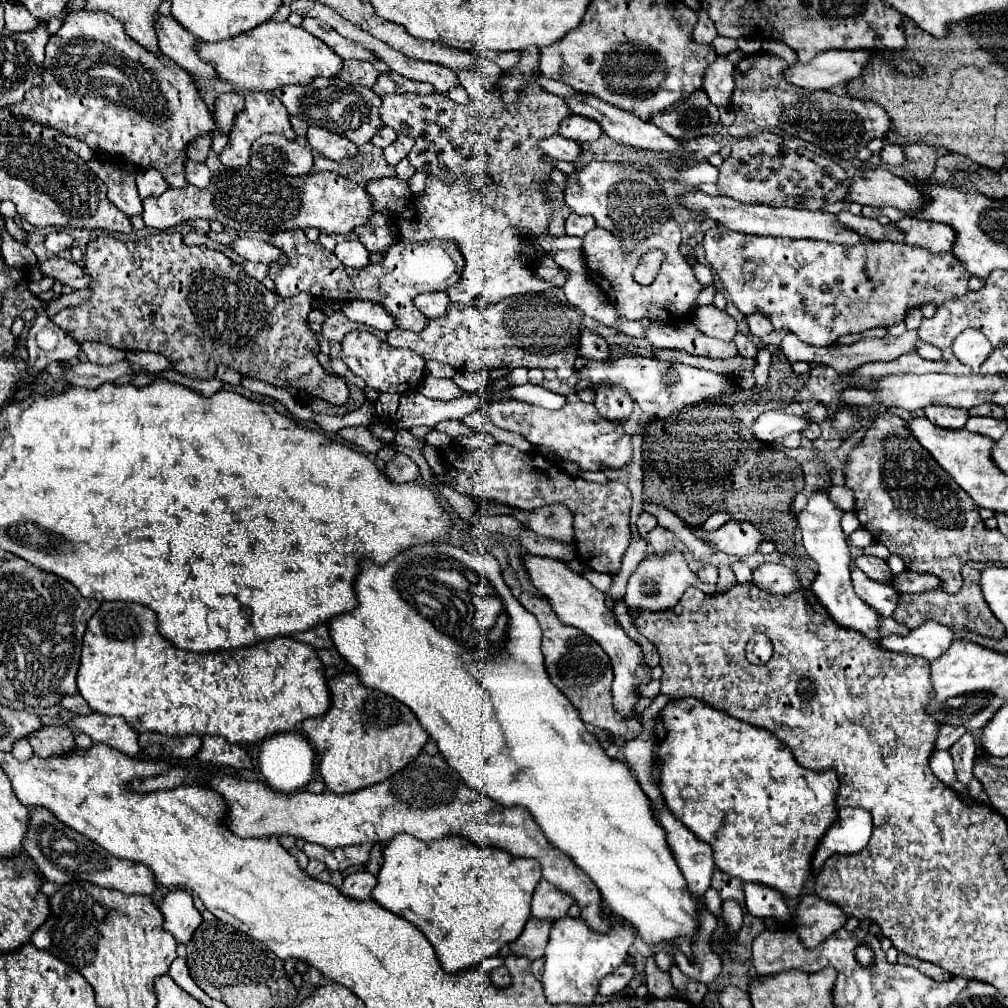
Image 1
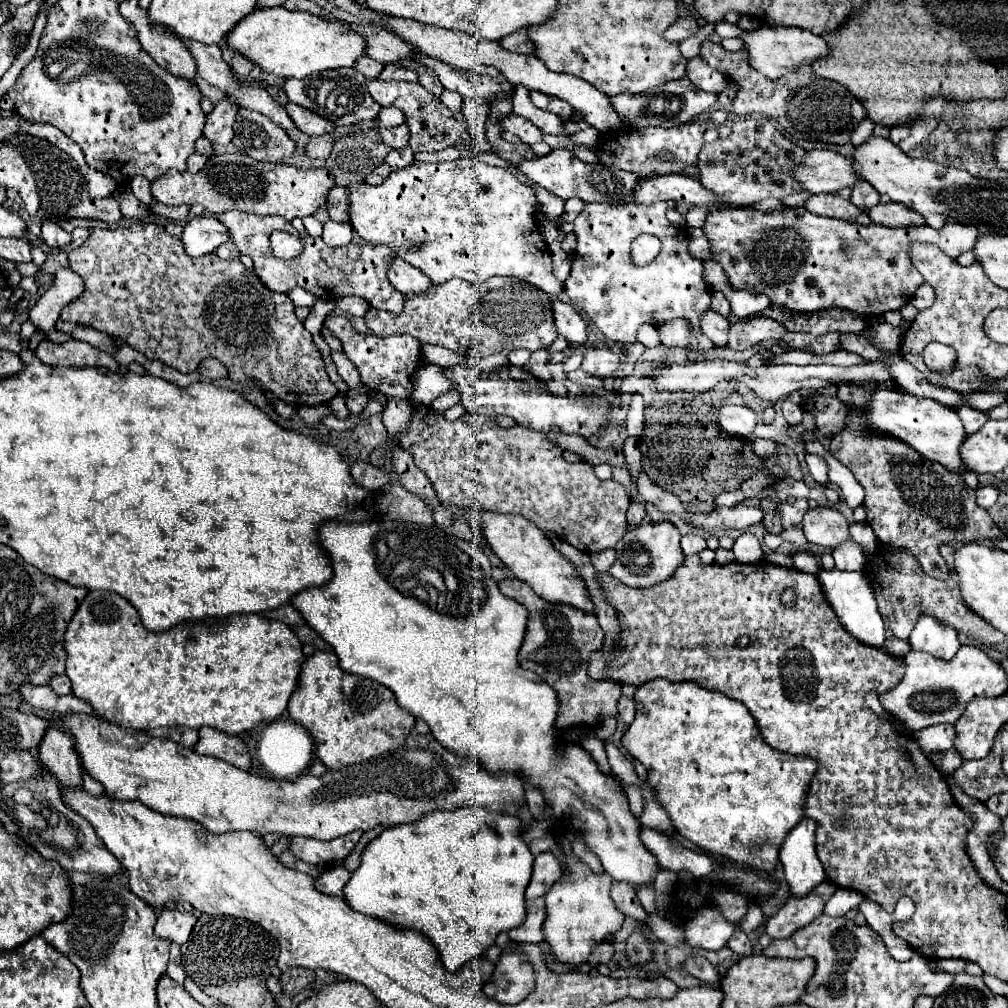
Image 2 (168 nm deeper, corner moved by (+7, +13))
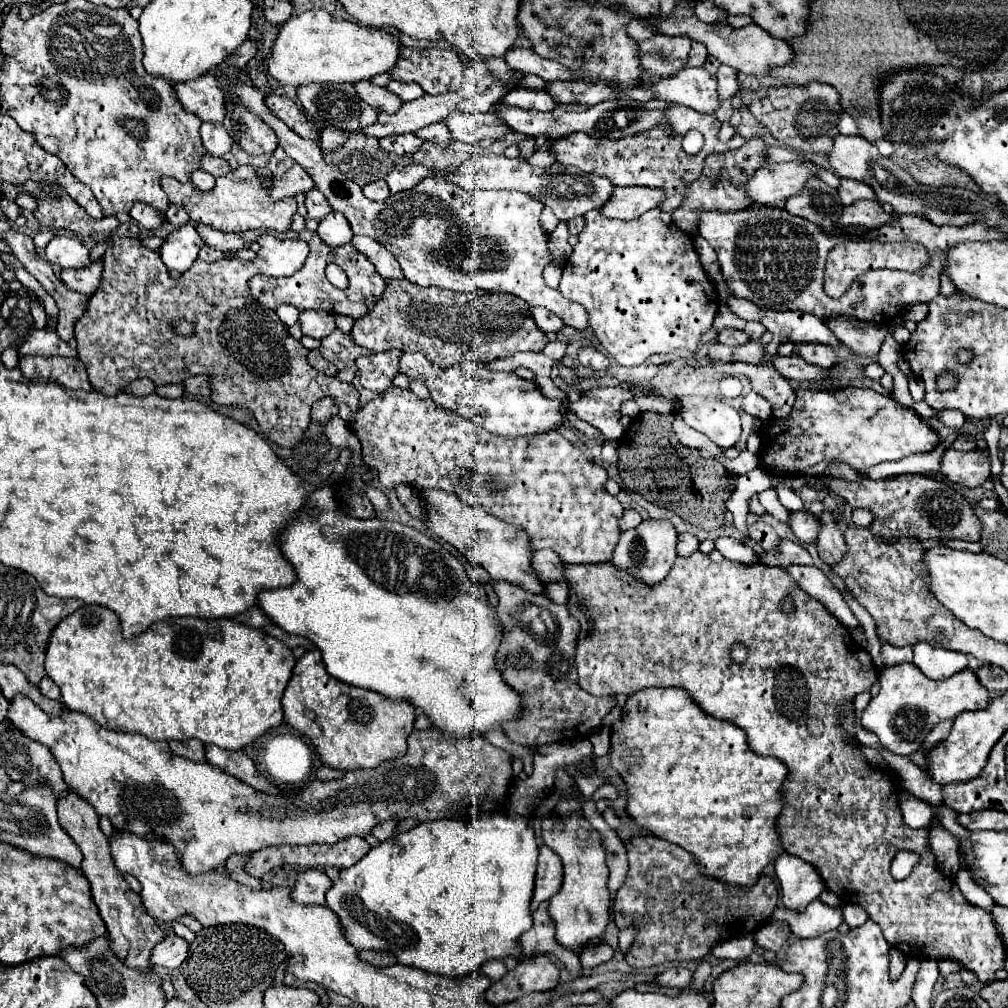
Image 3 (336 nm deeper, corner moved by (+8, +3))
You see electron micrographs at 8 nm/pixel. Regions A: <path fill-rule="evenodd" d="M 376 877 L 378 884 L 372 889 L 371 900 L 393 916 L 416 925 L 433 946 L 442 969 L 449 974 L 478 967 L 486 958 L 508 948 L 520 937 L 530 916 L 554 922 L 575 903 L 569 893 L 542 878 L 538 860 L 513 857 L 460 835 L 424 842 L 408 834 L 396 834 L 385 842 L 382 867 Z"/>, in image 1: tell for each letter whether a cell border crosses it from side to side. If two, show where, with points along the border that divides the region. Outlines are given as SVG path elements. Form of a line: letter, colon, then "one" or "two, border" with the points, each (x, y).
A: two, border (542, 878), (532, 893), (530, 902), (531, 915)

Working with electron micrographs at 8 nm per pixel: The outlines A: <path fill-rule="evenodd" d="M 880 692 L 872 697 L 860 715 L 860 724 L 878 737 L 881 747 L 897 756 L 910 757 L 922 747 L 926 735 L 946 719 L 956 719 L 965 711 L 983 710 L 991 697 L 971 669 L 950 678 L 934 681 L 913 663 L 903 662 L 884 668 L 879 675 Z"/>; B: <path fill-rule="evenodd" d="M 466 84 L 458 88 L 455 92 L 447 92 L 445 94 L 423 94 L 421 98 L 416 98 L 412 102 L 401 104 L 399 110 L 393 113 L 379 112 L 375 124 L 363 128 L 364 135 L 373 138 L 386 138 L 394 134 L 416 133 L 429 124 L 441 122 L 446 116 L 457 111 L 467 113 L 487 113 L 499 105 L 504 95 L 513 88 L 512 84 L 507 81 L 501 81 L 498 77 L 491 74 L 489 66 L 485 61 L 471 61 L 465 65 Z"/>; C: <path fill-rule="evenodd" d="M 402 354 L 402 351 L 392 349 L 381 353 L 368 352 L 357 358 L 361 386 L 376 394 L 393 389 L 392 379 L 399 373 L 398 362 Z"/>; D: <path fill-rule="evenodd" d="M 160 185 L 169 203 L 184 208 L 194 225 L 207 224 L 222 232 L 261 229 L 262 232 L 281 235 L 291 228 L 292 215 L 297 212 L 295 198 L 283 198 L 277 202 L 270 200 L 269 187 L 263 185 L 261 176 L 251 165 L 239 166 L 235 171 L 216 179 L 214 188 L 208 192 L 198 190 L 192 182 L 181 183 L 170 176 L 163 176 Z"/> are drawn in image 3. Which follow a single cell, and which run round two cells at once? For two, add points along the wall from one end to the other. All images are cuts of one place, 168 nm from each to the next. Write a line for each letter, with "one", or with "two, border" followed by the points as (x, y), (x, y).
A: one
B: one
C: one
D: one

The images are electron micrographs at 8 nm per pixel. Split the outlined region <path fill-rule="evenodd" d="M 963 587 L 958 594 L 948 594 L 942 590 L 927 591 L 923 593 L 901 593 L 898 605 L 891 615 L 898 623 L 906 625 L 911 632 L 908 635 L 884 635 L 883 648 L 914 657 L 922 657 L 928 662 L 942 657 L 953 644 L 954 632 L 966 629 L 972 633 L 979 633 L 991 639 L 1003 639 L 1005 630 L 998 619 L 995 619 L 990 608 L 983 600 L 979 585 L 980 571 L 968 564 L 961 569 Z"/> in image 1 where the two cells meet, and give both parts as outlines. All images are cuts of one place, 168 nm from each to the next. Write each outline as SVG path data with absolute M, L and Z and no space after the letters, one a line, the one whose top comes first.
M964 564L961 574L963 587L958 594L948 594L938 589L923 593L901 593L898 597L898 605L891 617L898 623L906 625L910 630L920 627L923 623L937 621L941 625L947 625L952 631L966 629L966 631L979 633L984 637L991 637L991 639L1003 639L1005 637L1003 625L998 619L995 619L986 600L983 600L979 585L980 571L968 564Z
M937 621L923 623L908 635L884 635L883 648L914 657L922 657L928 662L942 657L953 644L954 632L947 625Z

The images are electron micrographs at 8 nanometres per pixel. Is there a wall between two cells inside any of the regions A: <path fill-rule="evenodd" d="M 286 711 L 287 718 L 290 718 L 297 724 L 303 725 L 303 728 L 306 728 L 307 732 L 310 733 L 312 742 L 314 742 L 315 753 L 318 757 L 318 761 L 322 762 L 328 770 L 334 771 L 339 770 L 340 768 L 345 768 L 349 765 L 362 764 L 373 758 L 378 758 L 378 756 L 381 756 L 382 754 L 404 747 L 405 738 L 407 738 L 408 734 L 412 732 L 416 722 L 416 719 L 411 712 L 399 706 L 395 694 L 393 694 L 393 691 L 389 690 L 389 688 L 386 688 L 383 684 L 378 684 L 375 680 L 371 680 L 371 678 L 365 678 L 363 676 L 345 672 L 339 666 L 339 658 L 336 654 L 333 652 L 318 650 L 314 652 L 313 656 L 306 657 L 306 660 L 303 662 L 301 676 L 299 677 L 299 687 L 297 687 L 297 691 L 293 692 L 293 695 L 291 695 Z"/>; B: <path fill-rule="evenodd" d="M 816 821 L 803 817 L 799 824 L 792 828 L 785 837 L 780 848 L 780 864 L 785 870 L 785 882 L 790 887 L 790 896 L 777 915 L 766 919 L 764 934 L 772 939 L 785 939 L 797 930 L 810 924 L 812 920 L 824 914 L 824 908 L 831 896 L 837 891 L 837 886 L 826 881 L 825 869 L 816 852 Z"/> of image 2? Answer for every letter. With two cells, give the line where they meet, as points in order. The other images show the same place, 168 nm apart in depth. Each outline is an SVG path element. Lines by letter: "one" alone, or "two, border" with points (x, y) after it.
A: one
B: two, border (825, 881), (821, 881), (804, 895), (791, 895)

